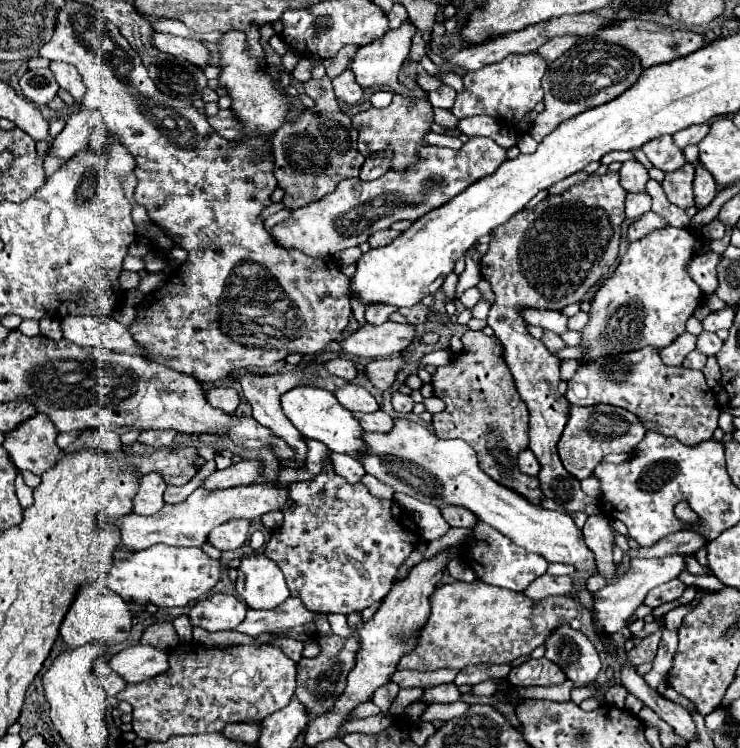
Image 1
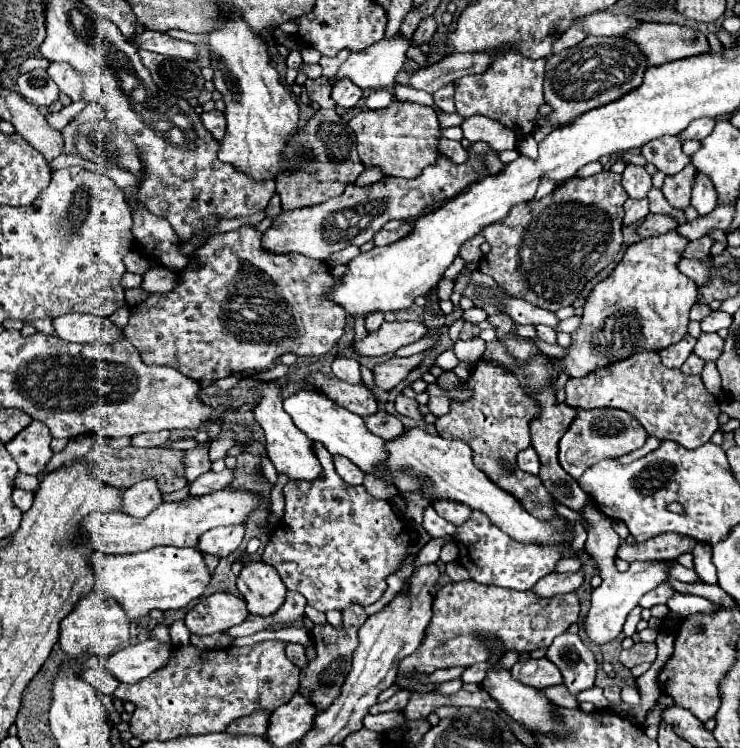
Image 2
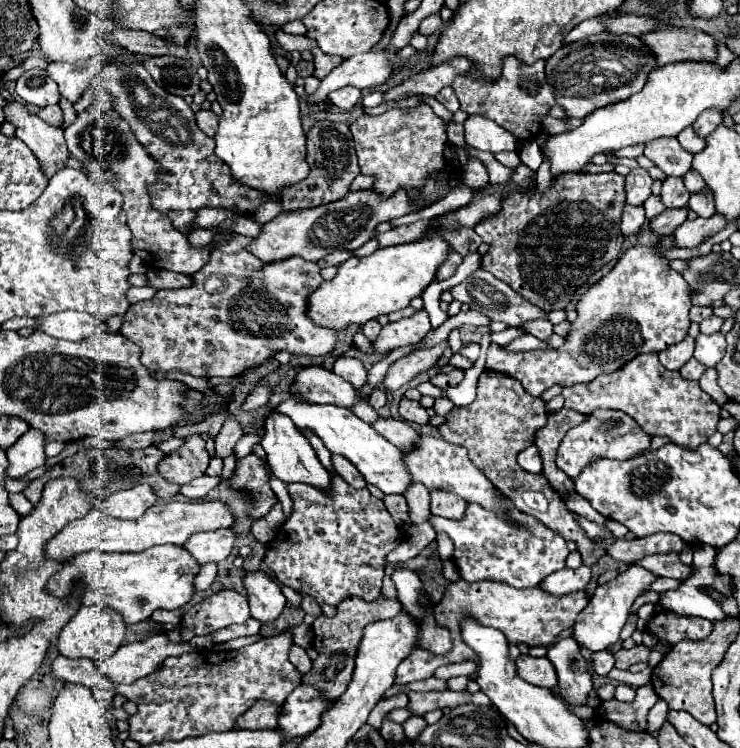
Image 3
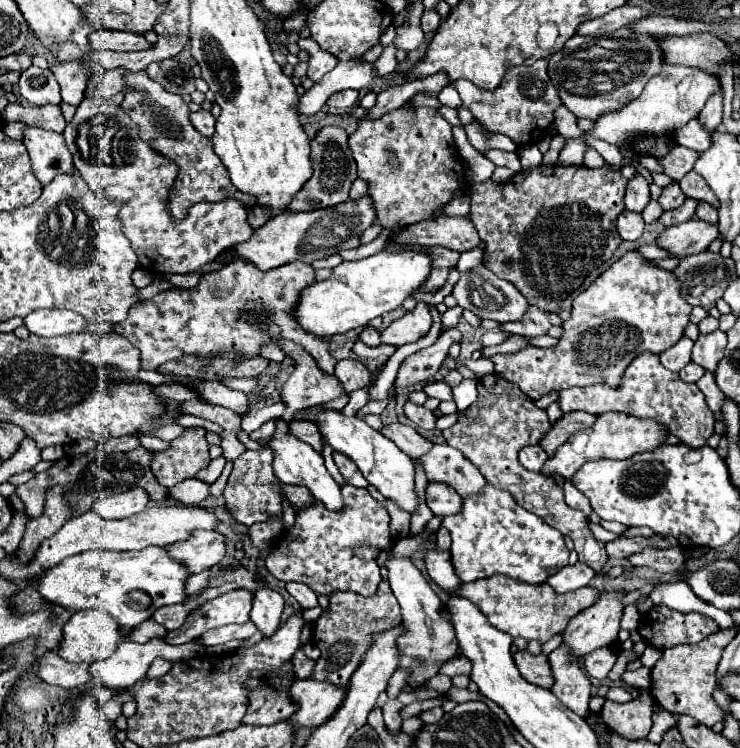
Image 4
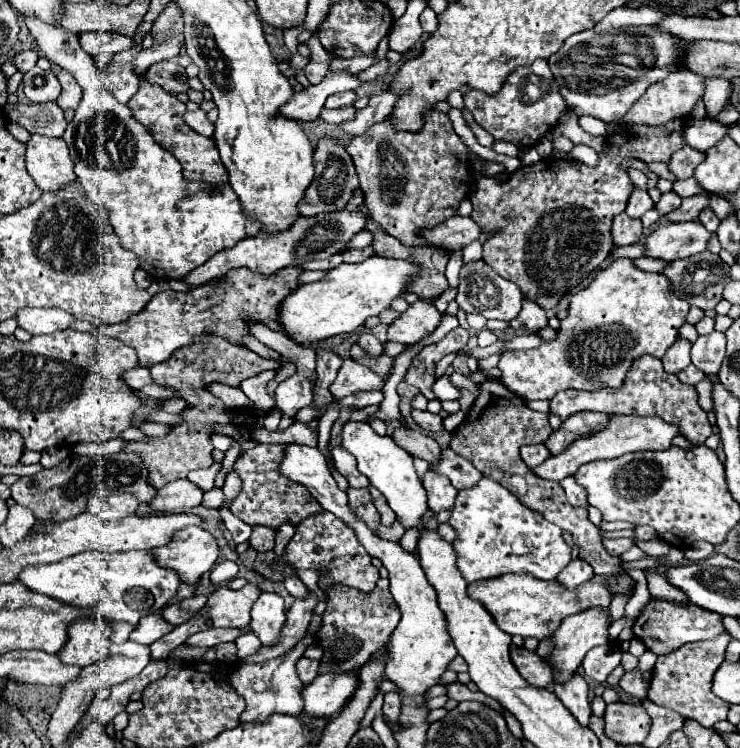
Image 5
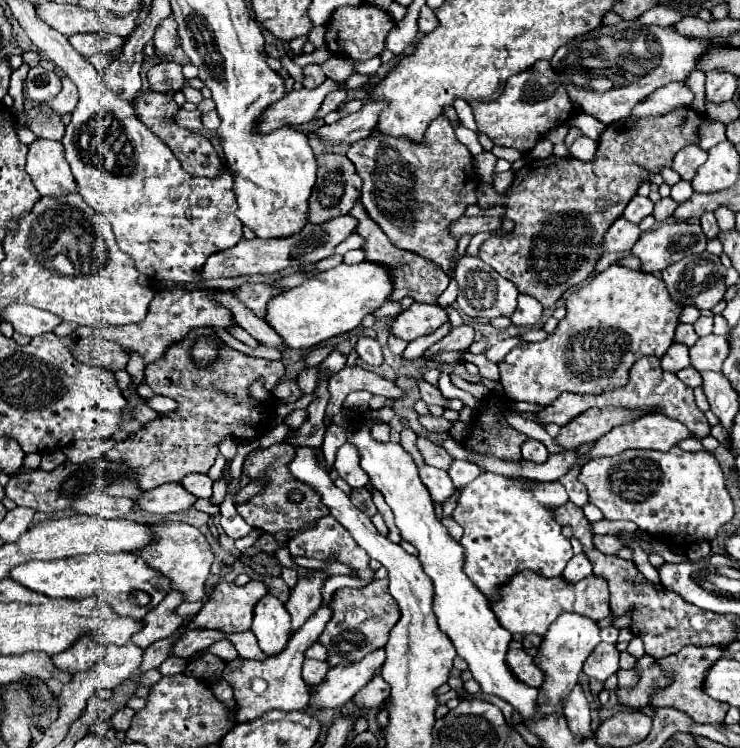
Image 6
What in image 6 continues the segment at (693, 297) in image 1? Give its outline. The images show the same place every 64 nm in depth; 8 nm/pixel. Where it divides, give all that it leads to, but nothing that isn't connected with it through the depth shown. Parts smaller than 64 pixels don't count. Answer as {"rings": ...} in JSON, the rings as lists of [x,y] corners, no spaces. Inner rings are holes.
{"rings":[[[612,264],[604,272],[594,276],[592,282],[568,296],[566,318],[558,322],[558,328],[544,342],[524,342],[522,346],[510,350],[502,362],[498,362],[504,394],[508,394],[508,398],[512,400],[548,406],[564,390],[578,394],[602,394],[606,390],[620,388],[628,382],[628,370],[636,360],[640,360],[642,356],[662,358],[666,354],[666,350],[674,342],[674,330],[680,324],[682,310],[684,306],[676,304],[668,296],[668,288],[662,278],[644,276],[644,272],[640,270]]]}

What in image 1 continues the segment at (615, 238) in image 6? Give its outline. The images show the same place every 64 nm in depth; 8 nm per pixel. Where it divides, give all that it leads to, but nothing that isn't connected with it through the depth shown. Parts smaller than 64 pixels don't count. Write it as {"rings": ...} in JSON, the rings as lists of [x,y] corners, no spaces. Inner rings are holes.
{"rings":[[[630,192],[626,196],[626,218],[636,220],[642,214],[646,214],[650,210],[652,198],[648,196],[648,192]]]}

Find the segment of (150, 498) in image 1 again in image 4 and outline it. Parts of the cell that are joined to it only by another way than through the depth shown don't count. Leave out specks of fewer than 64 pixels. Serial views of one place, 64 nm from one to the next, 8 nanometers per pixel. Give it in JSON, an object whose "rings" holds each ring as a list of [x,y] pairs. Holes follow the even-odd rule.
{"rings":[[[132,488],[128,492],[116,494],[116,496],[106,496],[94,502],[92,510],[100,512],[104,518],[128,518],[138,512],[142,512],[148,506],[148,492],[142,488]]]}

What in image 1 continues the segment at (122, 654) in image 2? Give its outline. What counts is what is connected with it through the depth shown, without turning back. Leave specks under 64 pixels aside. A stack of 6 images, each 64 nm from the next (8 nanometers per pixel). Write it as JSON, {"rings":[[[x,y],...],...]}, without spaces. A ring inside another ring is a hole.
{"rings":[[[130,646],[110,658],[110,668],[120,674],[126,682],[136,684],[168,672],[168,654],[152,646]]]}

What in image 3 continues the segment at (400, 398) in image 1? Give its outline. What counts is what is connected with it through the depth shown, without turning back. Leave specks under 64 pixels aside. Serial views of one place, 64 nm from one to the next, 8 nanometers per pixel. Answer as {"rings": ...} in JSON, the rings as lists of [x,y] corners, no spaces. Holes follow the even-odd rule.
{"rings":[[[402,398],[400,404],[398,404],[398,412],[400,412],[402,418],[412,420],[412,422],[418,422],[418,424],[428,424],[428,420],[430,420],[430,416],[426,414],[426,410],[416,400]]]}

